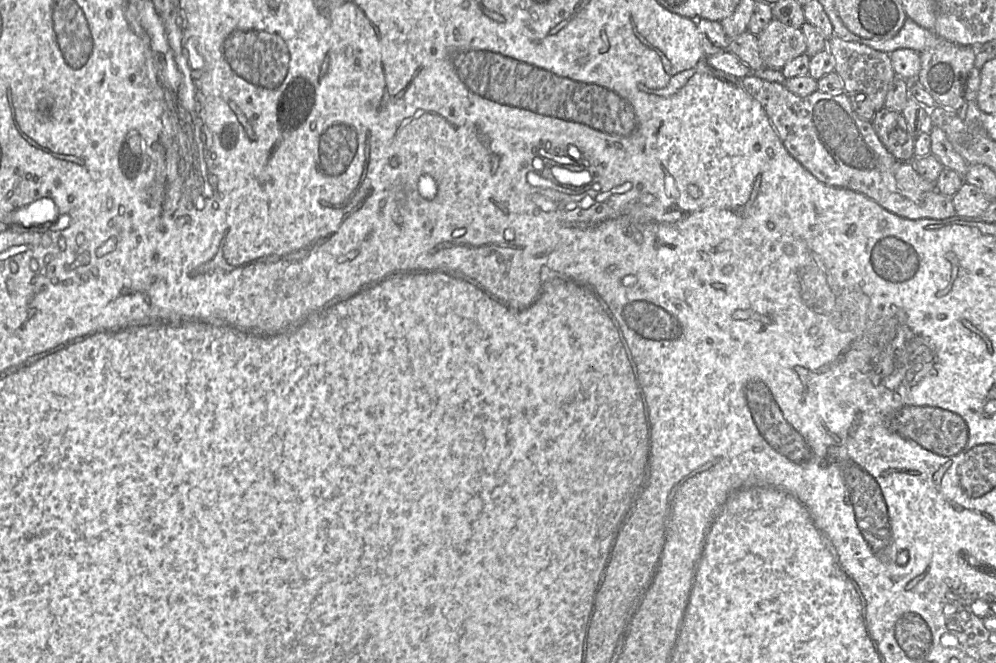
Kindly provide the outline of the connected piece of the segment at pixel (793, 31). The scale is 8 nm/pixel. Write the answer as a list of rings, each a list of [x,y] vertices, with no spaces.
[[[772,19],[757,36],[763,67],[781,70],[792,59],[805,54],[806,41],[800,28]]]

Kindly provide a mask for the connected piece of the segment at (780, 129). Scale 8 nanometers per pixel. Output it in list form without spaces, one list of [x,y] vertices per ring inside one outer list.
[[[753,74],[744,77],[742,85],[745,91],[761,104],[789,154],[820,182],[862,193],[887,211],[911,220],[947,219],[957,216],[952,198],[937,190],[920,195],[917,199],[909,199],[898,191],[895,169],[899,161],[885,148],[871,121],[862,120],[856,114],[847,93],[828,94],[816,90],[808,96],[797,96],[789,91],[784,83],[766,81]]]

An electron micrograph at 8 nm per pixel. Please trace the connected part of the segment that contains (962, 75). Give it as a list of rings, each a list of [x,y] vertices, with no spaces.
[[[937,36],[937,44],[920,52],[920,71],[917,81],[932,96],[937,106],[958,110],[964,104],[964,84],[974,67],[976,50]]]

